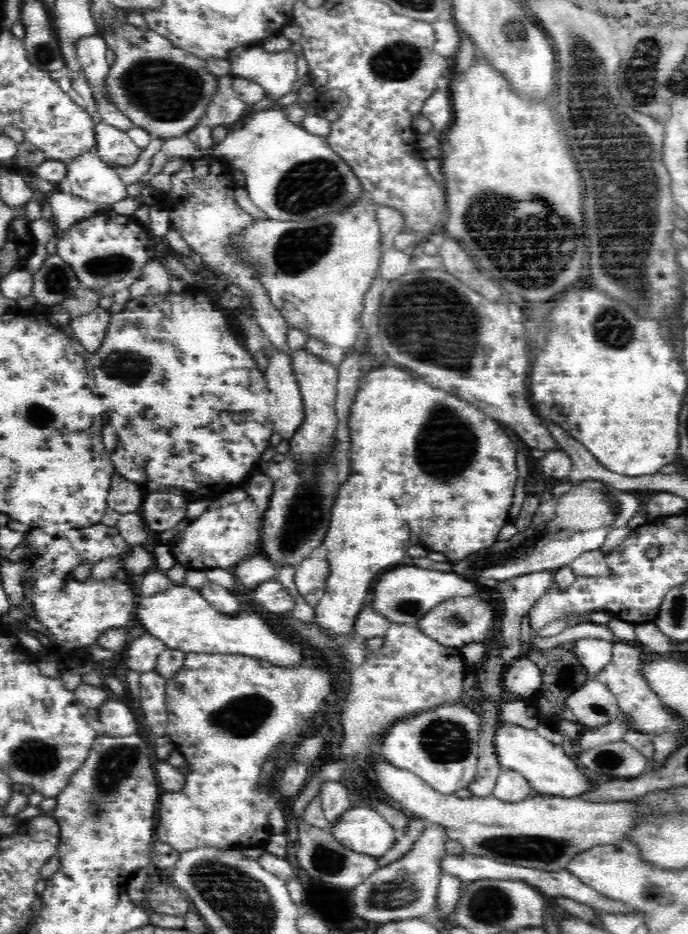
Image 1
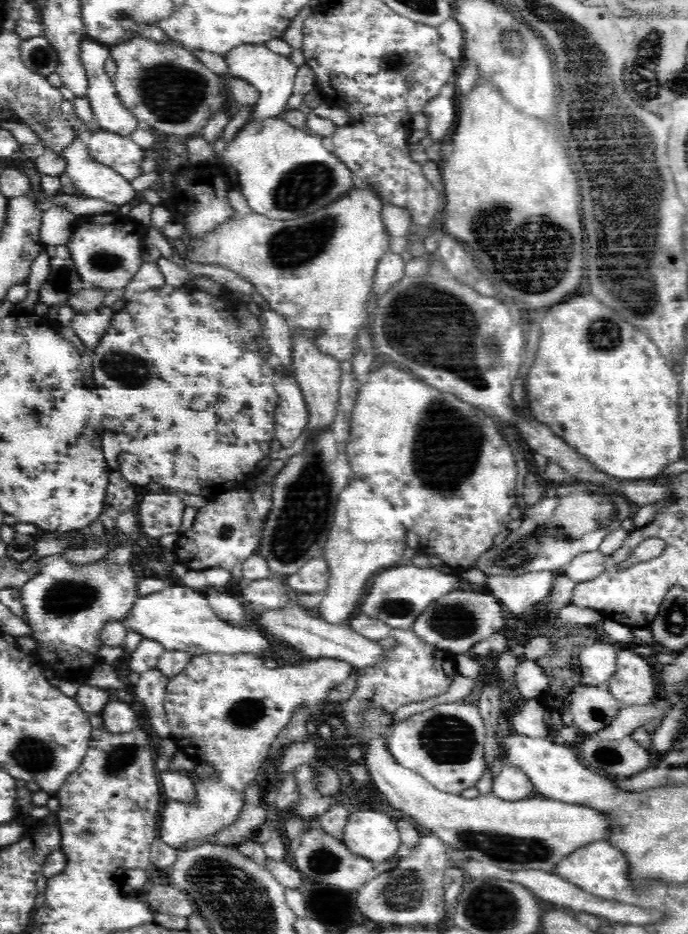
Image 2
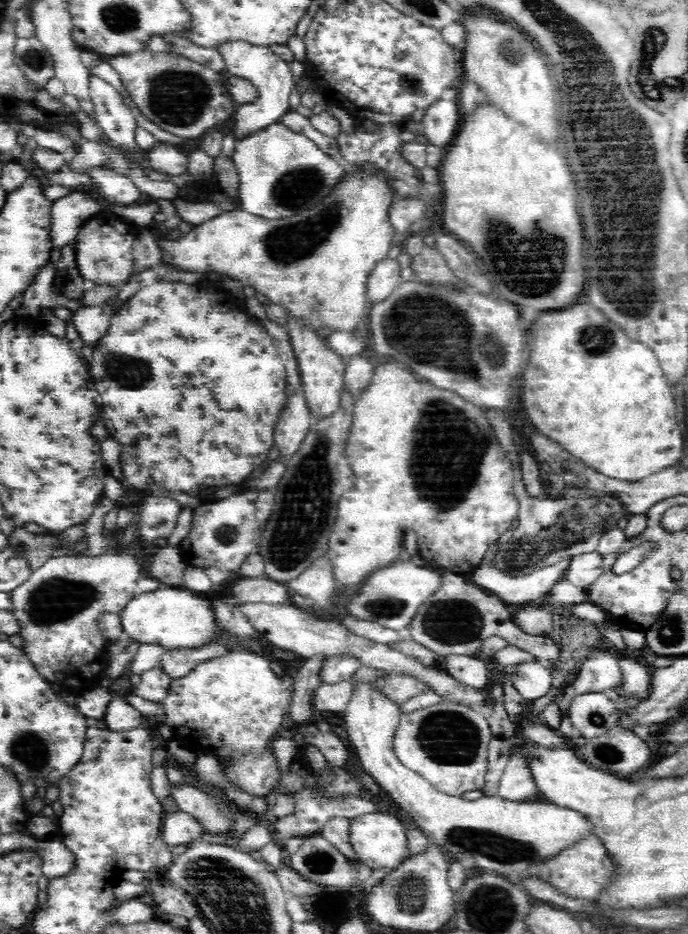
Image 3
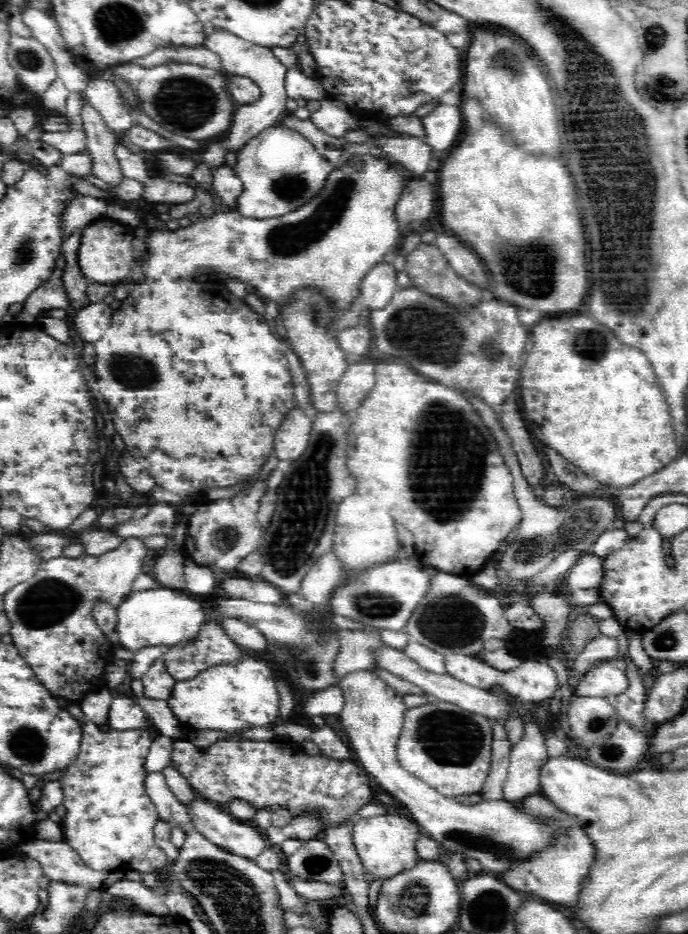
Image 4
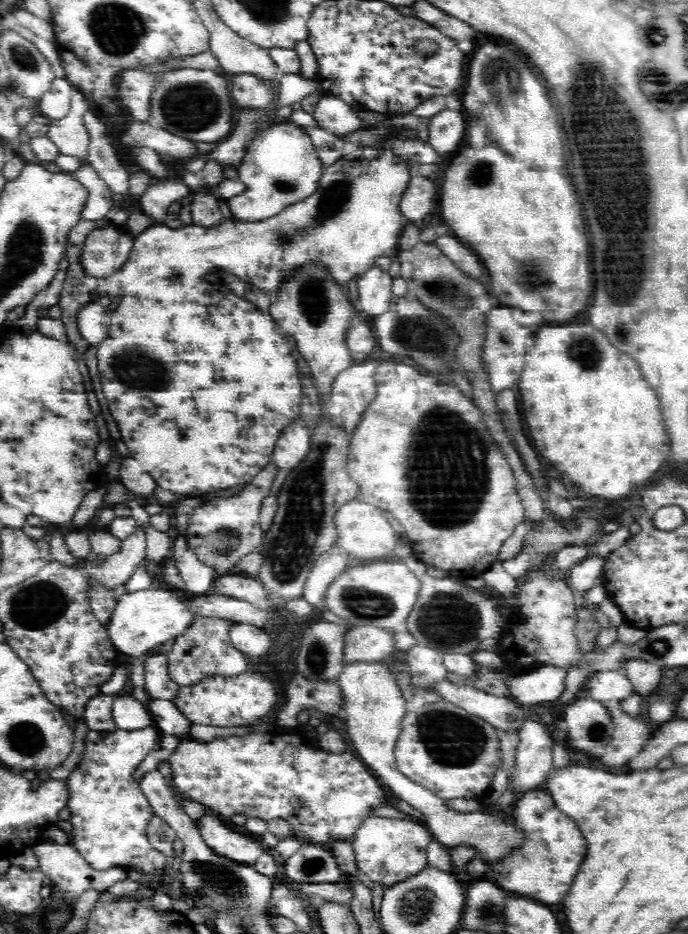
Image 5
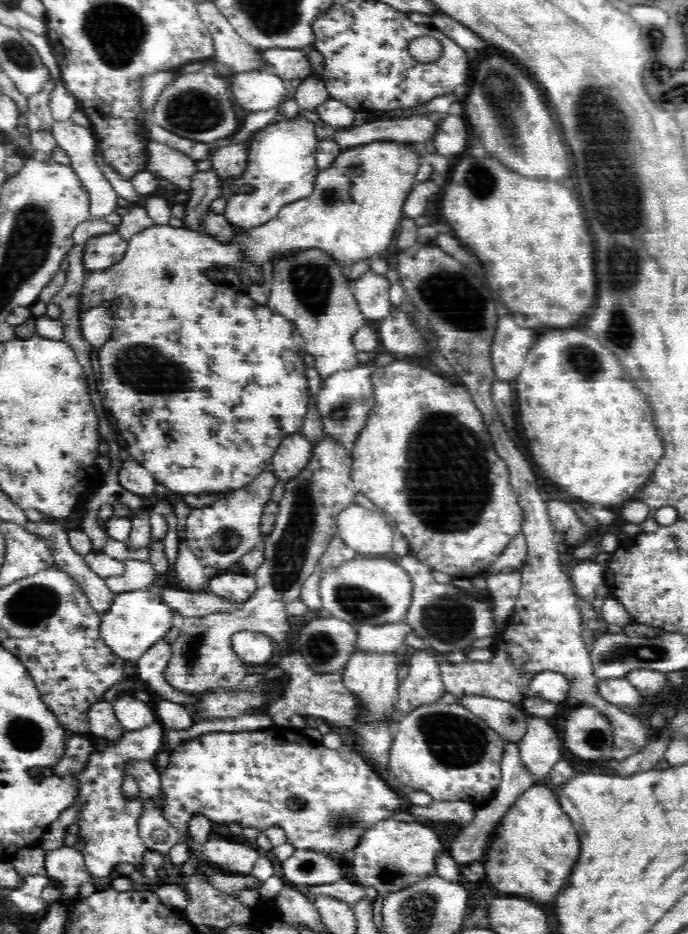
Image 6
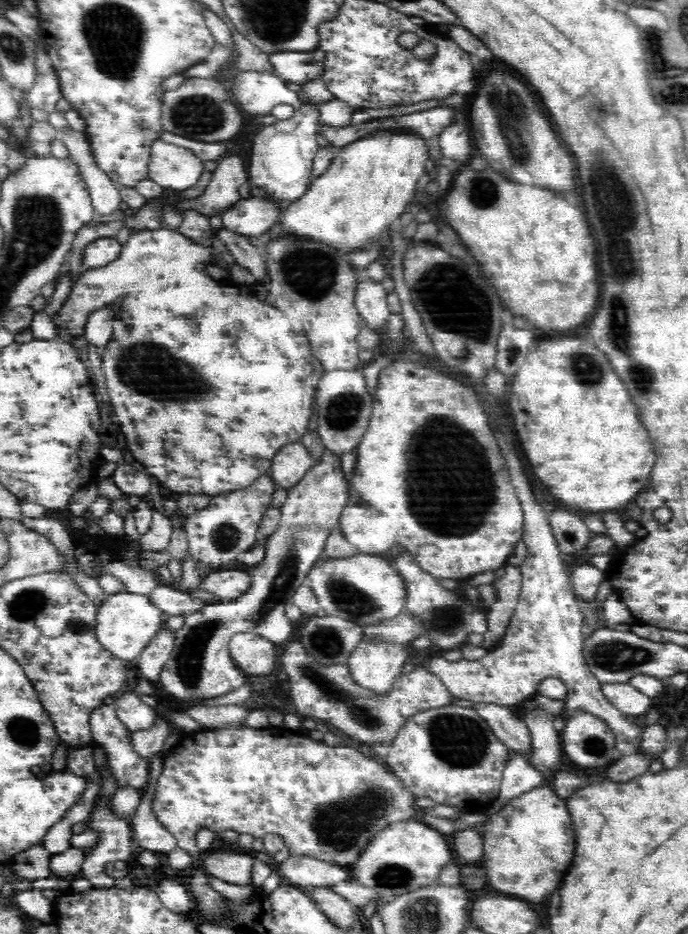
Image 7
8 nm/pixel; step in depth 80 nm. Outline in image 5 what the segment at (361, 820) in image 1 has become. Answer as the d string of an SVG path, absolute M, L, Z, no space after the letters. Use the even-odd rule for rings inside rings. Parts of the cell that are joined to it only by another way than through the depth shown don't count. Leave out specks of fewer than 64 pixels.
M372 817L359 828L352 845L356 869L370 886L393 887L413 879L429 867L428 849L436 837L418 820Z

